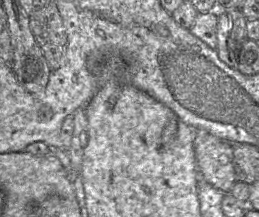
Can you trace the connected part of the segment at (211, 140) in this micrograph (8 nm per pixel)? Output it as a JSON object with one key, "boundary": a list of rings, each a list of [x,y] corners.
{"boundary":[[[196,130],[194,151],[199,176],[212,187],[229,193],[237,180],[233,166],[233,144]]]}

